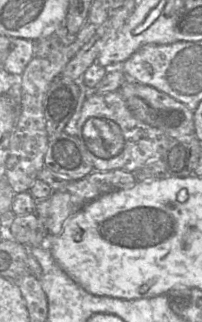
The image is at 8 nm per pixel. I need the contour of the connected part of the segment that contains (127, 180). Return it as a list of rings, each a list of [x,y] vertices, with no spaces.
[[[124,170],[93,171],[85,178],[72,181],[66,187],[54,191],[50,197],[37,200],[35,214],[39,217],[48,234],[58,236],[62,233],[66,221],[86,204],[103,194],[131,188],[136,182],[134,175]]]

